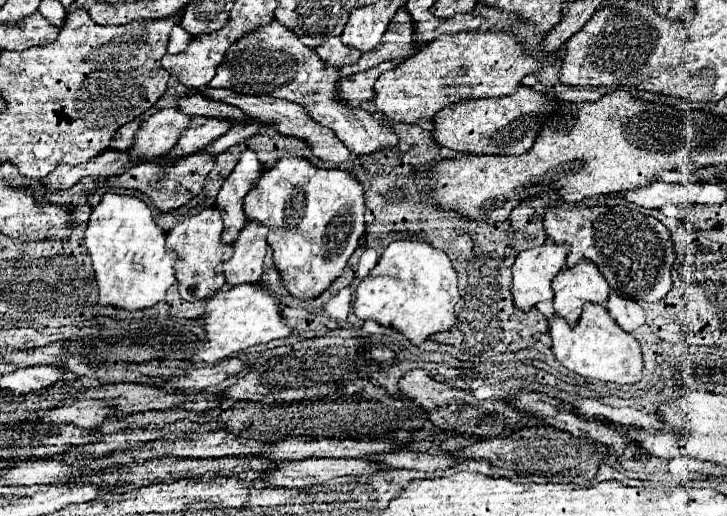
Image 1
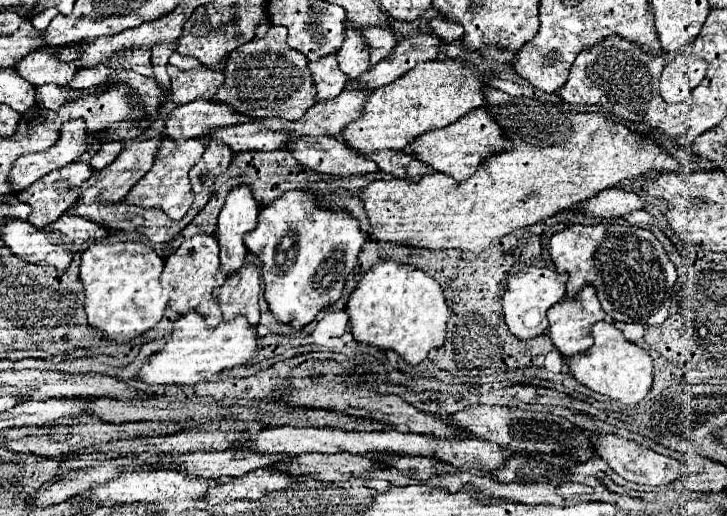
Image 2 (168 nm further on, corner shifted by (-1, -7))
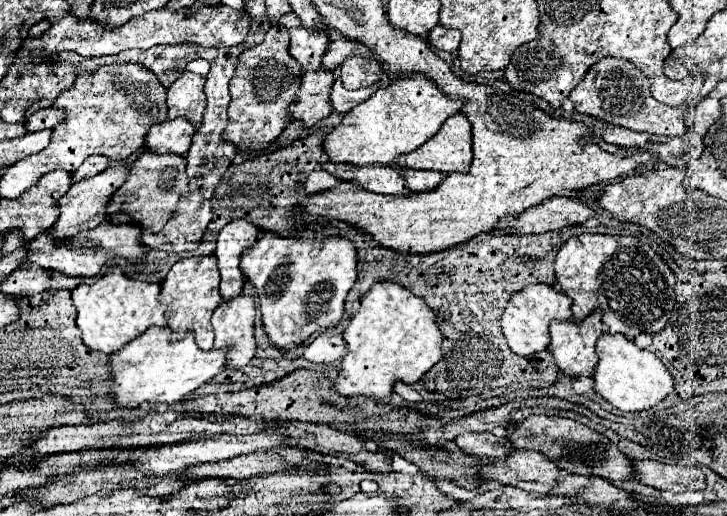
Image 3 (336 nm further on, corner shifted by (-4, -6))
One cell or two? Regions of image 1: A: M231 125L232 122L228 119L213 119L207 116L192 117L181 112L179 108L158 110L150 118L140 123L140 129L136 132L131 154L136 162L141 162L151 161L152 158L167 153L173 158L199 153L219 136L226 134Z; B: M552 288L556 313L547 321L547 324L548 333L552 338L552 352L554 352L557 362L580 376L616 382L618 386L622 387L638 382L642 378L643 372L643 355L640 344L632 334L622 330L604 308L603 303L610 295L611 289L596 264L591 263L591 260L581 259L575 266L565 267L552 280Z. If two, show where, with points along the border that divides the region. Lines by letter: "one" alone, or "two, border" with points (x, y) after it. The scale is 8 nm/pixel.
A: two, border (193, 117), (180, 135), (169, 152)
B: two, border (602, 303), (586, 302), (574, 324), (569, 324), (555, 314)

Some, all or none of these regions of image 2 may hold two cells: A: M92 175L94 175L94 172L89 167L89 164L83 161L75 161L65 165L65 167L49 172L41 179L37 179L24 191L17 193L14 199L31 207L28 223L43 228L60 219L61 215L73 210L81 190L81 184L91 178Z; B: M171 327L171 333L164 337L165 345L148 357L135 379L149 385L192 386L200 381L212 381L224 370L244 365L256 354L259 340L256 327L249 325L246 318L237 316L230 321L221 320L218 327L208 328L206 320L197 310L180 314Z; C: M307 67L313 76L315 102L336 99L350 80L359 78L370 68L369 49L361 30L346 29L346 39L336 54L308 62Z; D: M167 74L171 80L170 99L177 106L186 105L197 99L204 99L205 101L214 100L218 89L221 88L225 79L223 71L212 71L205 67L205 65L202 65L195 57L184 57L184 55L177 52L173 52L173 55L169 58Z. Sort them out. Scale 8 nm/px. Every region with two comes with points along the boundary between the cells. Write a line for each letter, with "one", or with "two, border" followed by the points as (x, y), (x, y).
A: one
B: one
C: two, border (336, 54), (335, 58), (338, 67), (350, 79)
D: two, border (169, 64), (183, 70), (195, 68), (201, 64)

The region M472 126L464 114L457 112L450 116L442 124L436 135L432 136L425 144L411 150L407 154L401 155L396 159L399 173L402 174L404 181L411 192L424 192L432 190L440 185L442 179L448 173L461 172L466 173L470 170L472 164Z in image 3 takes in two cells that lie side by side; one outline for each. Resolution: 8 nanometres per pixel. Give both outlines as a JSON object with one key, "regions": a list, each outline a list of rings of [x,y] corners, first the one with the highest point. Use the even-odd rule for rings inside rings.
{"regions":[[[[462,111],[457,112],[448,117],[436,135],[432,136],[425,144],[419,146],[416,150],[411,150],[407,154],[397,157],[396,166],[415,170],[432,170],[447,175],[451,172],[466,173],[470,170],[472,156],[474,156],[472,154],[472,136],[470,121],[462,114]]],[[[398,167],[398,169],[411,192],[432,190],[432,188],[439,186],[442,179],[447,176],[443,172],[432,170],[415,170],[401,167]]]]}

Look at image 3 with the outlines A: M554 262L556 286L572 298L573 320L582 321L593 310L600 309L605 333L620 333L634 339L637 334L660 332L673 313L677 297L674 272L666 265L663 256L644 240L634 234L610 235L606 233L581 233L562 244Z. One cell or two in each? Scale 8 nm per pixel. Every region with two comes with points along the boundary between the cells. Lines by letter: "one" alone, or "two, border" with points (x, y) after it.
A: one

